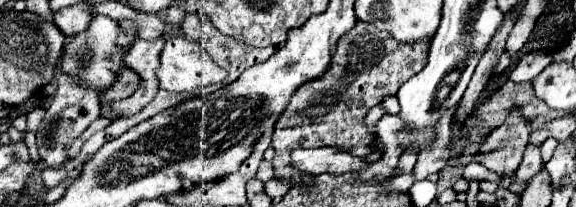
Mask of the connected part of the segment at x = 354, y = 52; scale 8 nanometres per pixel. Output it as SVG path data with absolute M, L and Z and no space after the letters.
M359 21L337 43L337 51L333 55L329 69L321 77L301 85L301 89L293 93L289 105L281 113L275 125L275 131L273 131L273 141L271 141L271 147L275 149L275 157L273 157L275 177L283 181L291 181L295 187L305 187L305 191L309 191L313 177L309 173L297 173L297 169L291 167L291 149L297 149L297 147L345 147L349 149L355 145L369 145L369 141L377 139L375 127L373 129L365 127L365 115L369 113L371 107L379 105L385 97L395 95L397 89L405 81L417 75L425 67L427 57L429 57L429 41L417 41L417 45L405 45L403 41L393 41L393 37L389 37L387 31L379 31L375 25Z

